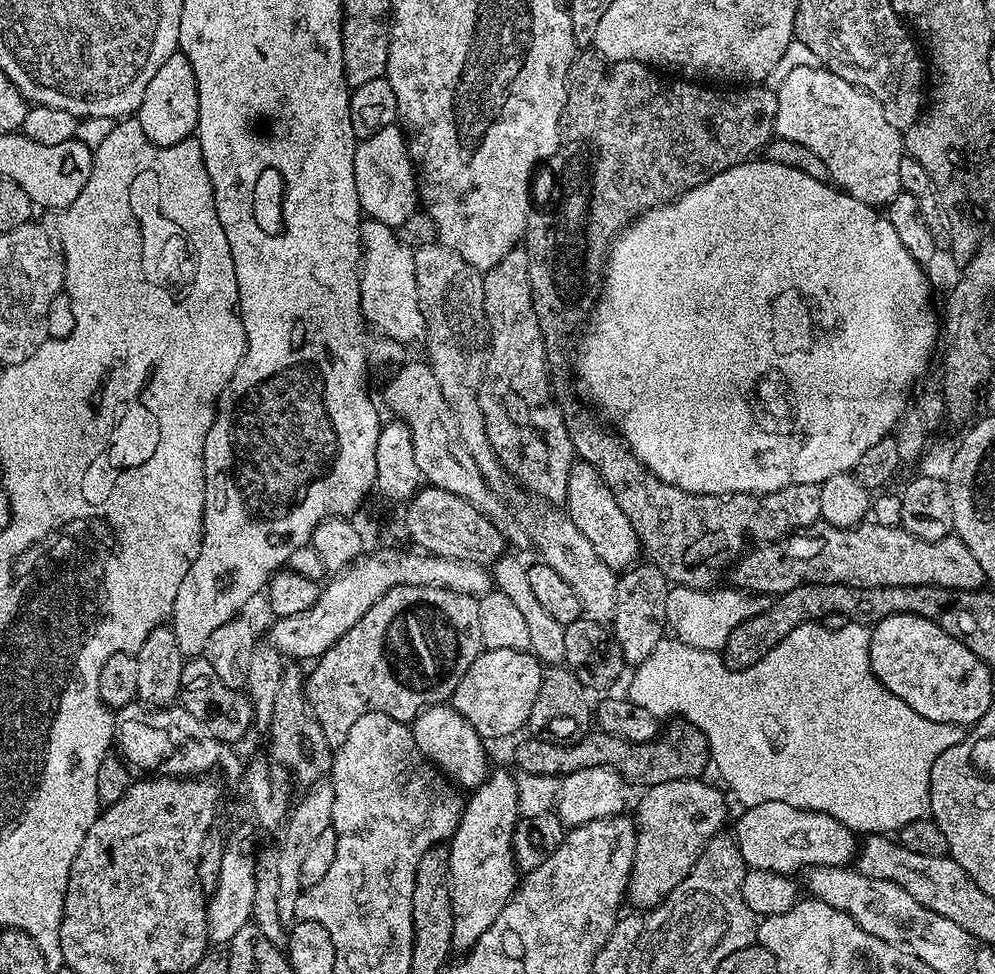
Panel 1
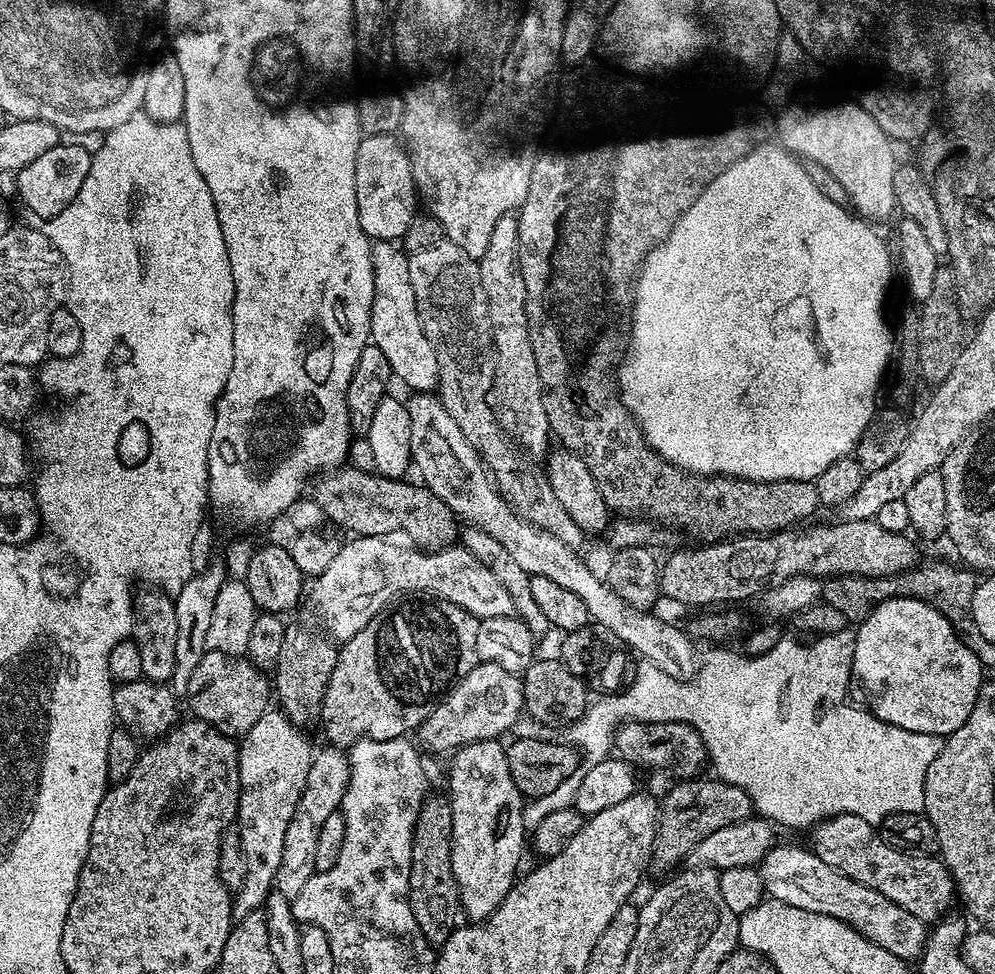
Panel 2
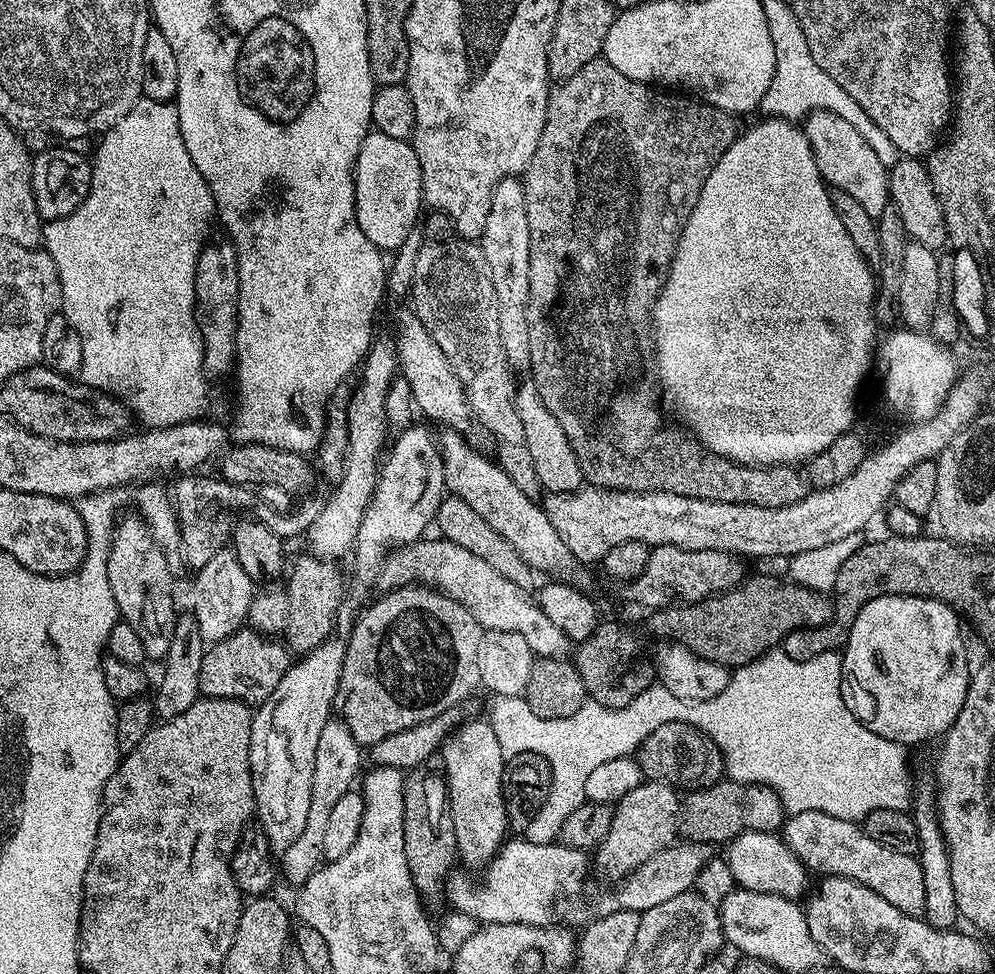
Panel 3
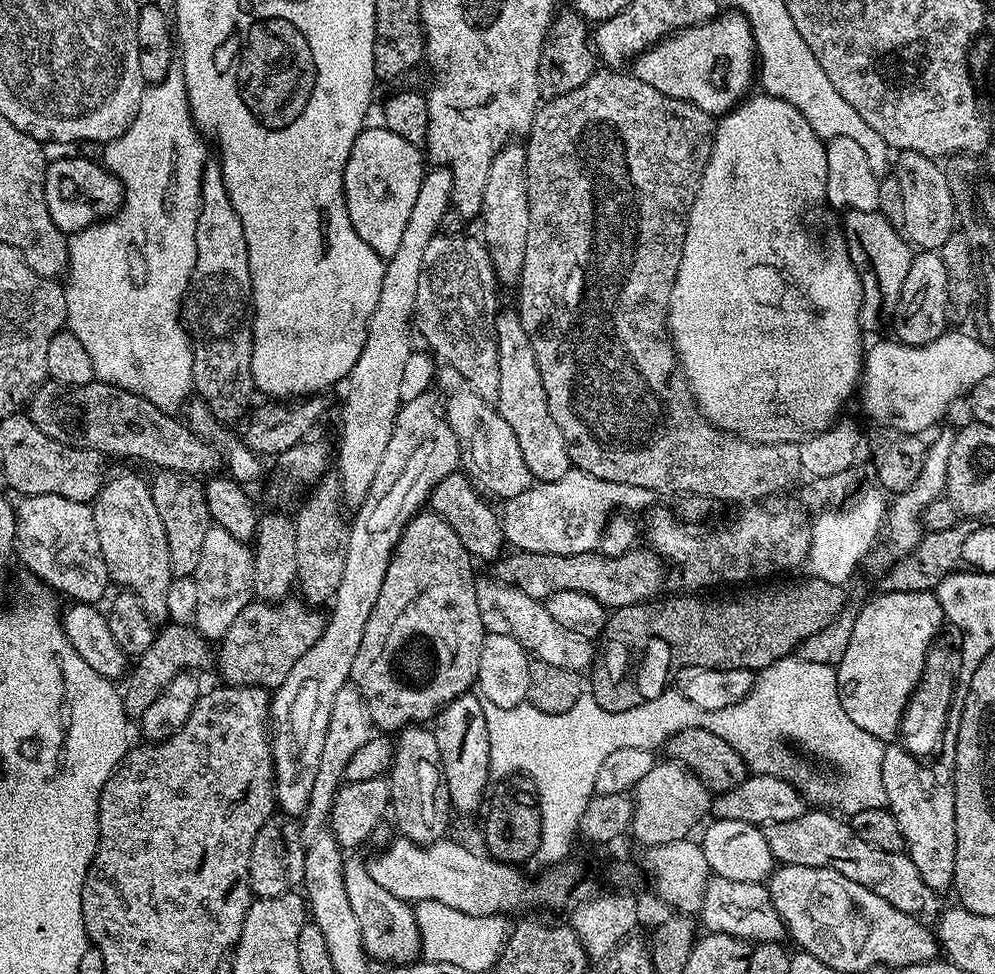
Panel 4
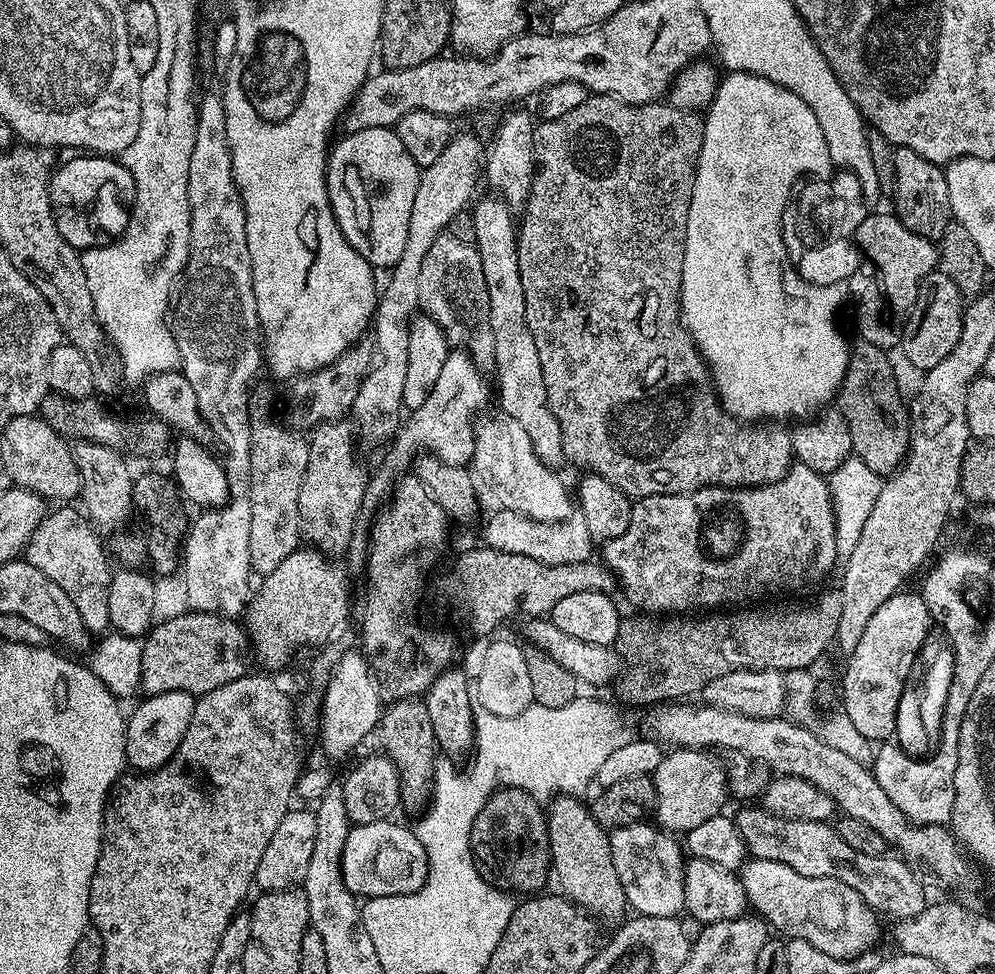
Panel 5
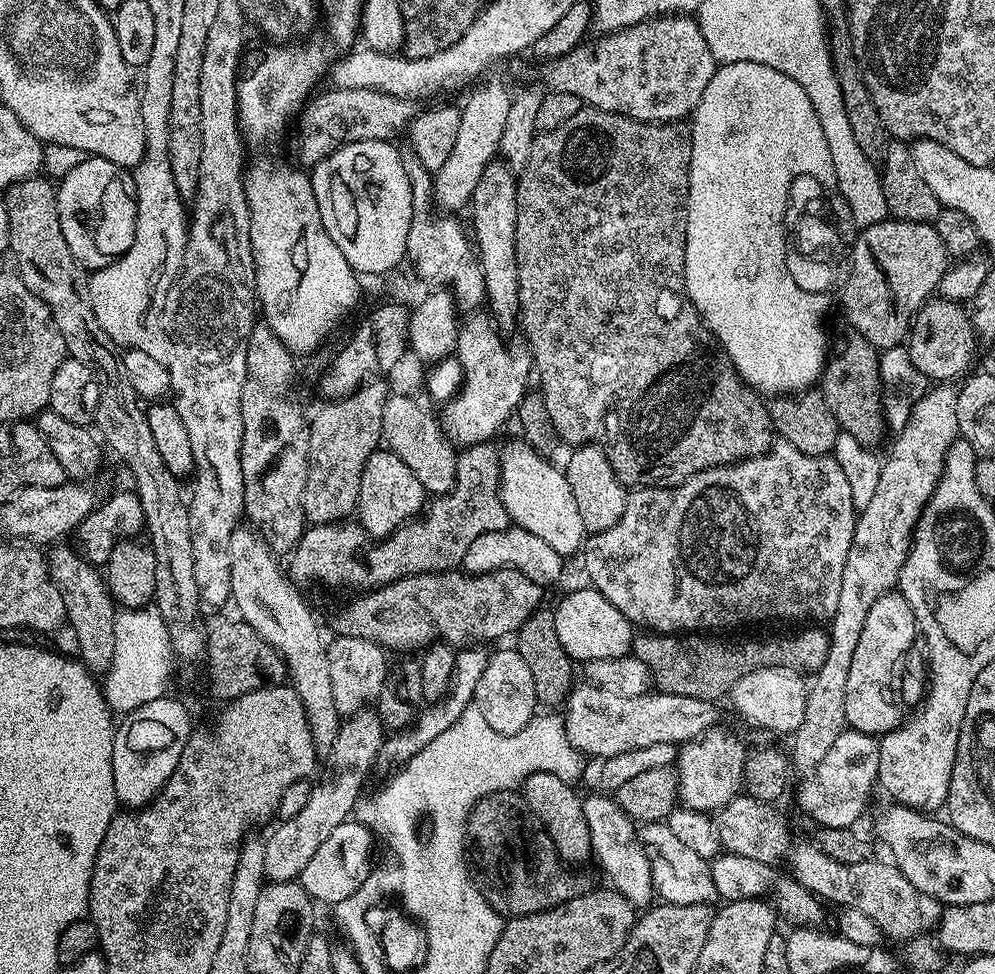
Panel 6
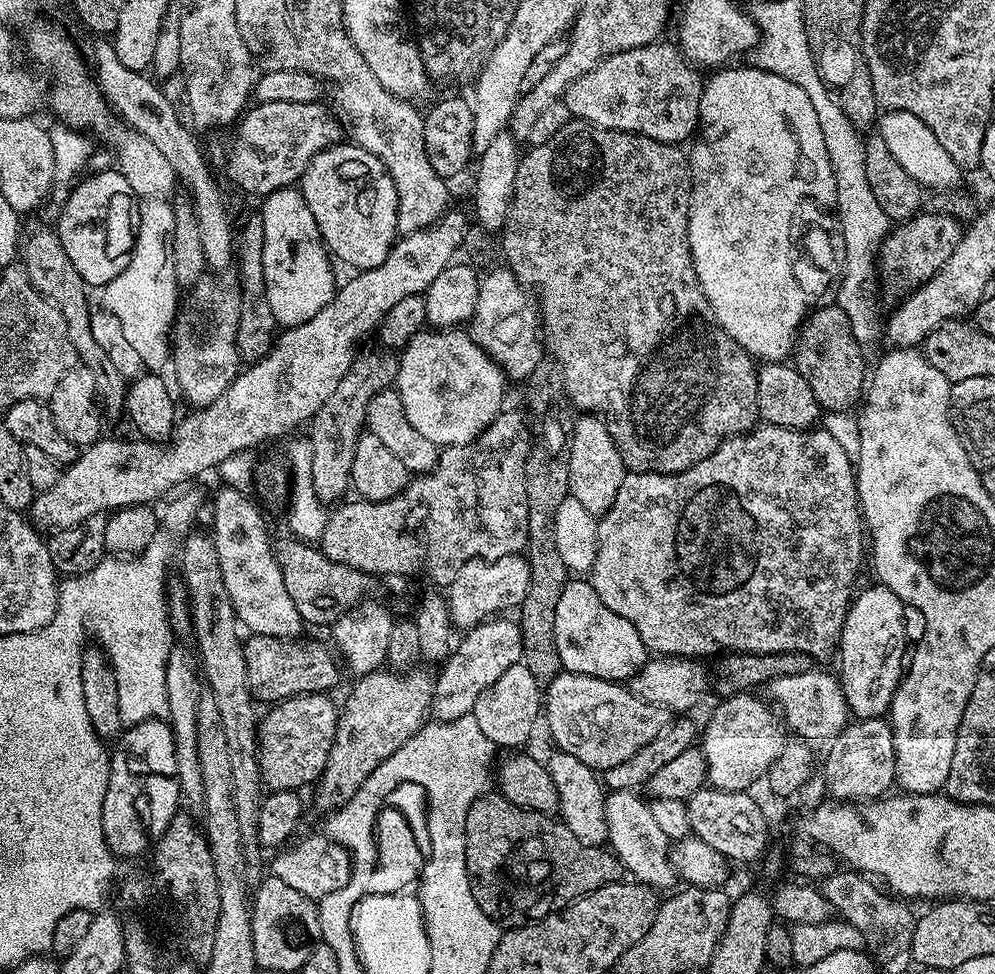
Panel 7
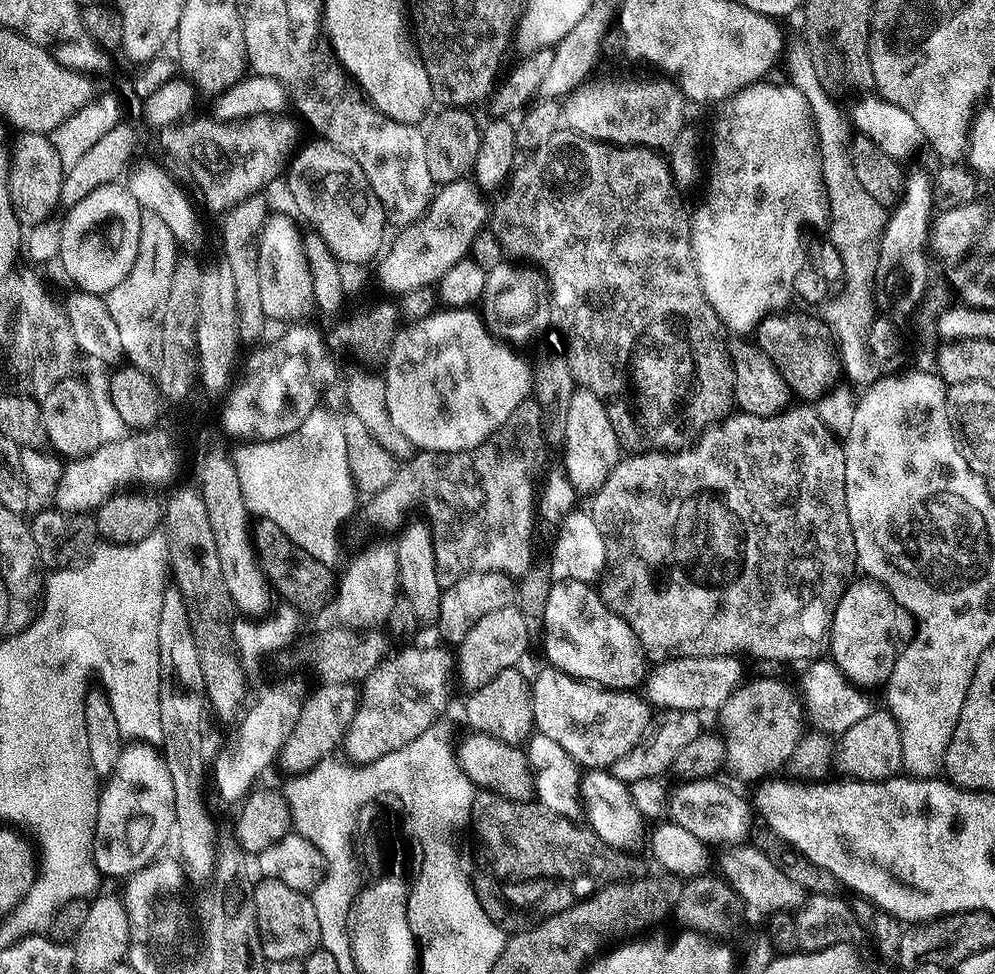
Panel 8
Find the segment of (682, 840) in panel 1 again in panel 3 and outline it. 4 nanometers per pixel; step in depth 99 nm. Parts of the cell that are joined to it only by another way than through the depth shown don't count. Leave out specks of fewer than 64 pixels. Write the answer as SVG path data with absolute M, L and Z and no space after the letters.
M725 778L709 788L689 791L683 797L678 828L692 842L708 842L713 839L711 836L724 836L723 839L729 842L746 831L775 833L785 819L784 807L773 788Z

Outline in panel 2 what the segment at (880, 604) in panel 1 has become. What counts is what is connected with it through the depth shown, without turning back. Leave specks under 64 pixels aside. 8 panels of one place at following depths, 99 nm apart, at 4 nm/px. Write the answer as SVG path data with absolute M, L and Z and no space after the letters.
M932 560L929 564L923 564L893 576L842 575L831 577L823 583L823 601L836 610L840 610L850 624L859 624L882 601L894 598L914 598L934 606L934 610L942 613L953 624L957 632L966 630L968 626L964 622L966 622L966 606L970 591L969 569L964 566L955 568L954 565L943 564L940 560Z

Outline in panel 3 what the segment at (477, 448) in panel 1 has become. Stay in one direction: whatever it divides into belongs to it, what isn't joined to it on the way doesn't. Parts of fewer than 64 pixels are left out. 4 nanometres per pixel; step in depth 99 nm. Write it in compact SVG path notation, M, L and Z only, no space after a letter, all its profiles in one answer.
M459 238L437 244L421 243L418 258L414 262L411 300L416 317L422 326L426 326L430 338L438 342L438 347L442 354L446 354L446 362L450 362L454 374L458 374L458 382L462 382L475 423L479 427L481 424L496 439L496 448L500 451L498 462L504 473L511 478L514 486L518 486L518 490L522 490L522 494L539 497L542 489L538 474L534 472L530 450L526 450L526 434L522 434L522 420L518 418L516 410L516 388L512 384L514 372L508 366L506 350L502 350L502 334L498 334L498 302L494 298L494 282L490 282L490 270L479 243Z

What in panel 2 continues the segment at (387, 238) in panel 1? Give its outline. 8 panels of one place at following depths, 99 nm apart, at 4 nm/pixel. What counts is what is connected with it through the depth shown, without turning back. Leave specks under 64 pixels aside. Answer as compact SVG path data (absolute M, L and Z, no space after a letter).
M377 240L372 245L374 262L374 302L372 303L371 343L386 354L393 377L401 380L413 393L432 392L439 385L438 358L420 320L414 282L410 282L409 253L399 243Z

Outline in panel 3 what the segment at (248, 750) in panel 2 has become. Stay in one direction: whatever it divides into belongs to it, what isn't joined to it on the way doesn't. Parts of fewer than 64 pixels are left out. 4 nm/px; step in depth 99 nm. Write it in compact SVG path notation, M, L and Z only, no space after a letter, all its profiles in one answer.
M329 638L323 640L313 652L305 652L300 660L289 667L288 672L278 682L274 694L266 698L252 713L252 725L250 726L250 774L254 782L254 802L256 810L255 819L266 834L268 844L273 853L283 854L302 834L306 826L306 818L310 811L310 790L314 782L314 753L318 751L318 738L322 734L322 726L333 715L336 695L338 694L338 682L342 678L342 662L344 661L343 639Z

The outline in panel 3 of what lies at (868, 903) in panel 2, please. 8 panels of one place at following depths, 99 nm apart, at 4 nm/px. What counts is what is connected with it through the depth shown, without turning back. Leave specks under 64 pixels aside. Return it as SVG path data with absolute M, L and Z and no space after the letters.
M746 831L730 840L726 847L724 859L731 870L733 881L739 887L795 900L807 893L810 873L777 833Z

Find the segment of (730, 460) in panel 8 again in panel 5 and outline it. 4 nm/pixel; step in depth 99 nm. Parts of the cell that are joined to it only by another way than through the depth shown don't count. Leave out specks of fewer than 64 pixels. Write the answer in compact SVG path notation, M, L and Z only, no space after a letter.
M799 462L793 463L792 469L782 477L781 480L770 482L769 484L759 484L756 488L717 488L709 486L707 488L699 488L693 492L683 492L682 494L670 494L669 496L641 496L633 503L632 513L630 514L630 526L626 526L626 531L618 538L613 540L603 541L602 548L604 548L604 556L602 555L602 563L612 571L613 576L616 577L619 587L624 588L624 596L633 604L633 609L643 610L648 614L692 614L695 608L704 608L700 610L720 610L725 606L744 606L749 602L760 602L764 599L763 596L780 596L783 592L796 592L799 588L804 588L807 584L816 584L832 567L838 562L838 555L836 552L836 518L835 506L832 504L832 494L829 488L829 481L826 479L825 473L815 472L810 470L810 466L801 464Z

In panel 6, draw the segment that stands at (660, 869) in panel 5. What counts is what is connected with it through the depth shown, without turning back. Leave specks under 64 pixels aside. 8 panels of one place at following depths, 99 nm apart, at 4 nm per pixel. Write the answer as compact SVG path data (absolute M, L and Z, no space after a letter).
M609 795L608 797L586 796L583 801L583 816L586 818L587 826L590 827L593 857L604 869L609 885L616 892L622 893L631 904L651 905L654 900L652 864L649 862L648 853L639 841L637 827Z

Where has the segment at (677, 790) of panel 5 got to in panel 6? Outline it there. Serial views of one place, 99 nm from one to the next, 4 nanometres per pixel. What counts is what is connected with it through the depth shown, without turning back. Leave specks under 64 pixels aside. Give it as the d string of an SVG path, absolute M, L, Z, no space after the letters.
M717 726L703 732L695 740L687 740L685 744L679 745L674 761L676 769L676 780L680 783L679 803L685 808L693 808L694 811L707 814L715 813L726 807L735 796L741 795L744 787L744 758L746 747L732 732L723 732L723 727Z

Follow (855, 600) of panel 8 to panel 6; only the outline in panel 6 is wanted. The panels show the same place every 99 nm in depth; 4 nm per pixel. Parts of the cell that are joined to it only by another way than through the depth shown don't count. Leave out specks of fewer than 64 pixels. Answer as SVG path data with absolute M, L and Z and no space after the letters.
M896 590L888 591L884 596L877 598L866 614L862 636L855 647L854 658L851 659L847 675L845 718L849 729L879 738L884 733L893 732L895 728L900 727L902 715L900 716L900 704L896 701L896 691L899 690L900 679L904 676L904 659L907 658L915 640L918 640L918 625L910 602L906 602L906 598Z

